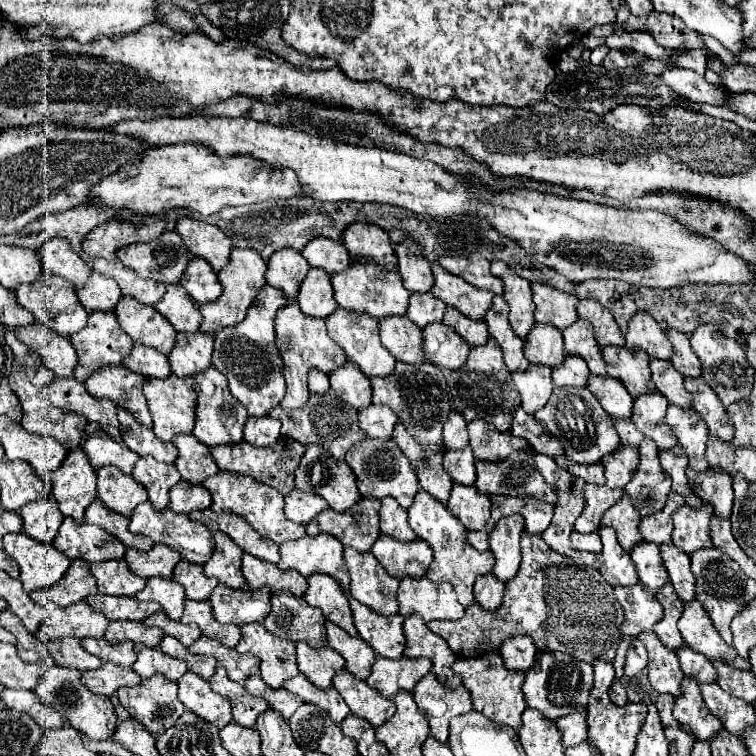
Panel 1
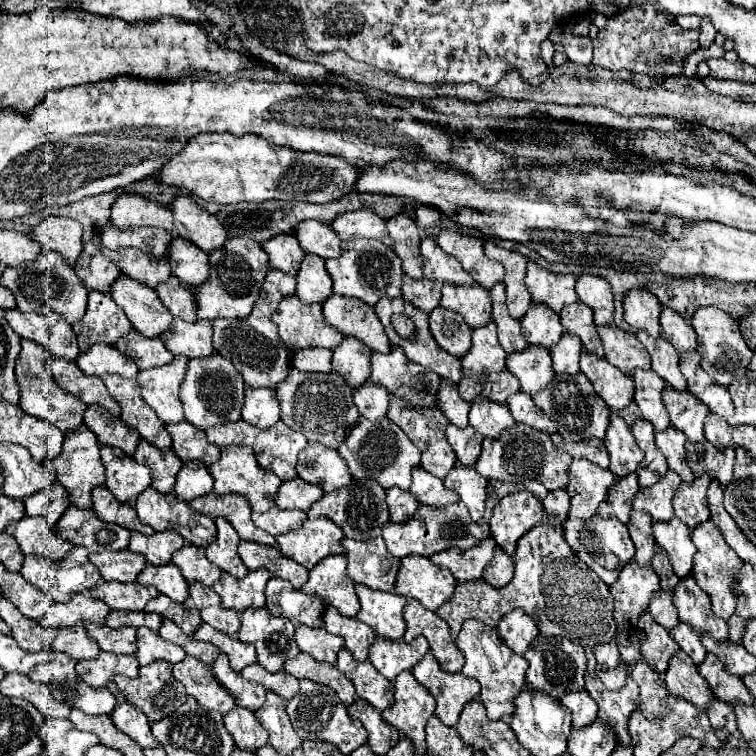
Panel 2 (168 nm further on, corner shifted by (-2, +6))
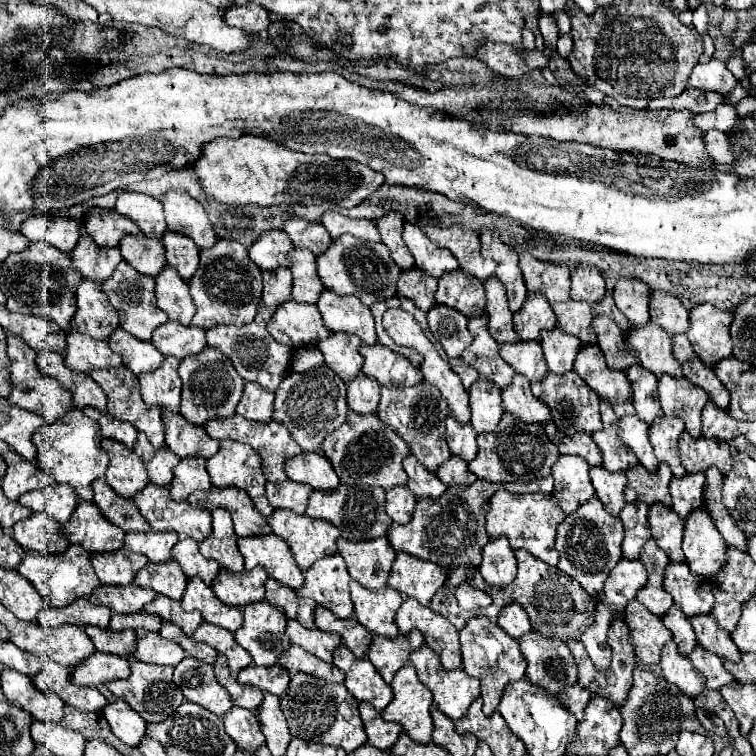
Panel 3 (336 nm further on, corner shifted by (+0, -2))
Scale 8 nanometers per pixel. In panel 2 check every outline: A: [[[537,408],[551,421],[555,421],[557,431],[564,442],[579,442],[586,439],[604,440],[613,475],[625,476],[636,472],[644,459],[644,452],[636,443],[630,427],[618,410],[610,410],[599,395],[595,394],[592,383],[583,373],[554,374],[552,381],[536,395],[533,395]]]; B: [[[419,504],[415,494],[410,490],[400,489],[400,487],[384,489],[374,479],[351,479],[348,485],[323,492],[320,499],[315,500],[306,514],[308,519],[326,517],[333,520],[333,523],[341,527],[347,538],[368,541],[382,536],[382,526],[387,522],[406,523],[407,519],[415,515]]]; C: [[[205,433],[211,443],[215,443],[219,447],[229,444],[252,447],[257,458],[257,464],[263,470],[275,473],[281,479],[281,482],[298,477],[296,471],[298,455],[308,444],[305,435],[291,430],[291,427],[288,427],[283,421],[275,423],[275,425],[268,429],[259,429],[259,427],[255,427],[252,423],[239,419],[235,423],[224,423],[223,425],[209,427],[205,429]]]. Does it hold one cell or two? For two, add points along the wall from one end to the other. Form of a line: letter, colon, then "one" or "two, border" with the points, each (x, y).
A: two, border (610, 410), (608, 415), (609, 423), (603, 435), (604, 439)
B: two, border (386, 489), (385, 502), (388, 507), (390, 521)
C: one

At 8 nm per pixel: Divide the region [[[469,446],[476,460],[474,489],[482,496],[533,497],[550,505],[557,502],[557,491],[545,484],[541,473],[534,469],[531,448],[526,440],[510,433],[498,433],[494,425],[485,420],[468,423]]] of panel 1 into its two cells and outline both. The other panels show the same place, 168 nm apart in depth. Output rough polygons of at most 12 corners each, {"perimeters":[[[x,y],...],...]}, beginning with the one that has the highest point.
{"perimeters":[[[485,420],[468,423],[475,460],[503,462],[531,452],[529,443],[498,433]],[[531,452],[503,462],[476,460],[482,496],[533,497],[557,491],[534,469]]]}

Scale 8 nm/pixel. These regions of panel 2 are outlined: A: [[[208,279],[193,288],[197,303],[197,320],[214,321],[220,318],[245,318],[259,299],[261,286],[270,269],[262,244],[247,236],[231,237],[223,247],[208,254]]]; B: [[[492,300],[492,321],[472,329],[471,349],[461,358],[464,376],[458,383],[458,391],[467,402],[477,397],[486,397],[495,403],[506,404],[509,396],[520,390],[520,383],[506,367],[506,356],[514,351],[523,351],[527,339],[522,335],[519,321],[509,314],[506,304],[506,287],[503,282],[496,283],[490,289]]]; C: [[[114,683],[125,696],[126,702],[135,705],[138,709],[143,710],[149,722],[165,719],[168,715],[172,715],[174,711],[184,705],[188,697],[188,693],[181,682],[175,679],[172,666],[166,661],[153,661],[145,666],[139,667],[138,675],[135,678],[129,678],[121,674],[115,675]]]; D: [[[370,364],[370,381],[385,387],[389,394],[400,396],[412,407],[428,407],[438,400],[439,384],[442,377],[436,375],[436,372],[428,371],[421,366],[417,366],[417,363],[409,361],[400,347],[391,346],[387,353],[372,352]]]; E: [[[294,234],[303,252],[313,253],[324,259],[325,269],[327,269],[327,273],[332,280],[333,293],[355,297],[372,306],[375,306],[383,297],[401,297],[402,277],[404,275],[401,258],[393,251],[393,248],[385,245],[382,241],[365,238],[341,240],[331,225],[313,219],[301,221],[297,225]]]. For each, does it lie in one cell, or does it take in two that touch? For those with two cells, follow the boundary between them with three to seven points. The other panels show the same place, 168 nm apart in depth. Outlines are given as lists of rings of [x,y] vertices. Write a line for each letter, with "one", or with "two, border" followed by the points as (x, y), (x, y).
A: one
B: two, border (492, 319), (496, 326), (498, 343), (507, 354)
C: one
D: one
E: two, border (342, 240), (339, 246), (340, 253), (335, 257), (324, 260)

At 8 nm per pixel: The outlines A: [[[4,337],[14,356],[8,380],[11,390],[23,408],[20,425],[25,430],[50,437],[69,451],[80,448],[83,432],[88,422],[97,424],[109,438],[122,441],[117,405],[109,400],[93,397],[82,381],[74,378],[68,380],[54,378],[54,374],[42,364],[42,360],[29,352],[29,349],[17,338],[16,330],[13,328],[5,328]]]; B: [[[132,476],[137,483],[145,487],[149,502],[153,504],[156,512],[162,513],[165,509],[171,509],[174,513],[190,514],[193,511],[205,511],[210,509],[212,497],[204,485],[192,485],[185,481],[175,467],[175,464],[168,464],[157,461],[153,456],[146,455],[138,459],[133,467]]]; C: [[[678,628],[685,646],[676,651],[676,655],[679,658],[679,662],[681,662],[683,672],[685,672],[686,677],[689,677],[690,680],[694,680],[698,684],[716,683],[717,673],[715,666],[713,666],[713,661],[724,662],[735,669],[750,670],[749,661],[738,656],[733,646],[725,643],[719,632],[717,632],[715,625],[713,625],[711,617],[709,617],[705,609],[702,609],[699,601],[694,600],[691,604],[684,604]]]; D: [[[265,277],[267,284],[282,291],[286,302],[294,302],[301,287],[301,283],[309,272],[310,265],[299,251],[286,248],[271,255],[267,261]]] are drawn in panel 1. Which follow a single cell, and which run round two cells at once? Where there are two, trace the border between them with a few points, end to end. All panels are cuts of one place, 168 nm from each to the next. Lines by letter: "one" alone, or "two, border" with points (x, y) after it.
A: two, border (54, 378), (48, 385), (48, 399), (58, 408), (81, 414), (88, 421)
B: two, border (181, 478), (168, 490), (168, 508)
C: two, border (685, 646), (699, 653), (712, 661)
D: one

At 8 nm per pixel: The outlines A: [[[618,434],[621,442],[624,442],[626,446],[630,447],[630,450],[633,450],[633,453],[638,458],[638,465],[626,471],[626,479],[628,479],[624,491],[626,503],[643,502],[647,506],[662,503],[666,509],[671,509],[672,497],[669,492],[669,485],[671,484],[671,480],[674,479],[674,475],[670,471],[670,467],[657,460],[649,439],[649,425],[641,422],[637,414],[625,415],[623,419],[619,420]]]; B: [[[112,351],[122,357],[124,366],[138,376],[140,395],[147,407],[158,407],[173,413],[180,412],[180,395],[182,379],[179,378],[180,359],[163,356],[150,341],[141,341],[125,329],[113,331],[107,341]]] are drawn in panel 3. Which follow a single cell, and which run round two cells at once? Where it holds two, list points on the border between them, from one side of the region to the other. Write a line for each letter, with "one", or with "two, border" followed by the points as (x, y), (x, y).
A: two, border (660, 463), (653, 472), (638, 464)
B: two, border (165, 356), (159, 366), (152, 371), (143, 372), (138, 376)

